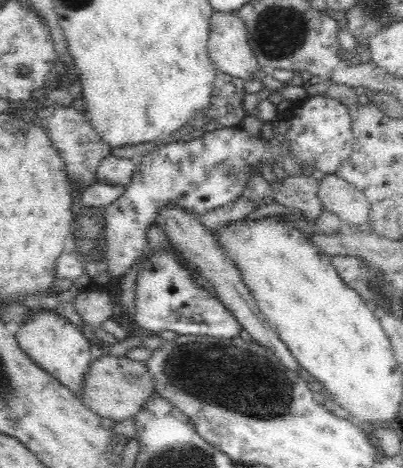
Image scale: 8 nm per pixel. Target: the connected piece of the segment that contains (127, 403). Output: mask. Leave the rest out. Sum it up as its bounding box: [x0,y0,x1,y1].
[79,352,155,422]

